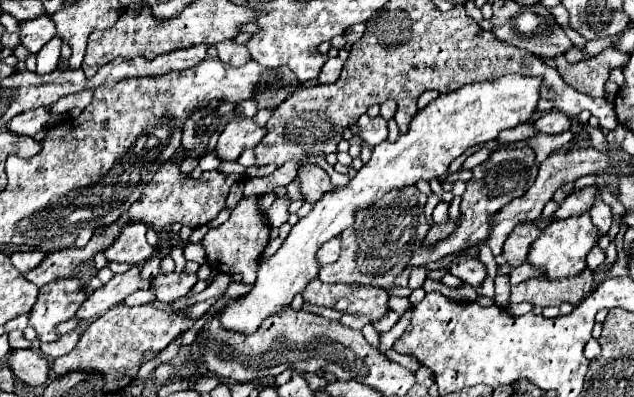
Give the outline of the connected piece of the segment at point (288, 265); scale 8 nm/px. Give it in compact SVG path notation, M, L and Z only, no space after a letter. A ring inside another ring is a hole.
M504 75L486 83L470 83L458 91L452 91L450 95L440 95L436 101L420 109L410 121L406 133L400 133L394 143L388 139L378 143L372 149L370 161L362 165L362 169L348 181L348 185L334 187L332 191L324 193L322 199L314 203L314 209L292 227L282 247L270 257L260 257L256 283L246 295L230 301L220 311L220 325L228 331L250 335L264 319L286 309L292 299L302 293L312 279L318 277L318 247L340 235L344 229L352 227L356 211L374 205L378 199L382 199L382 195L394 189L414 185L420 179L430 181L440 177L448 171L450 163L468 149L496 139L504 129L528 123L540 97L540 83L542 79L536 77Z

